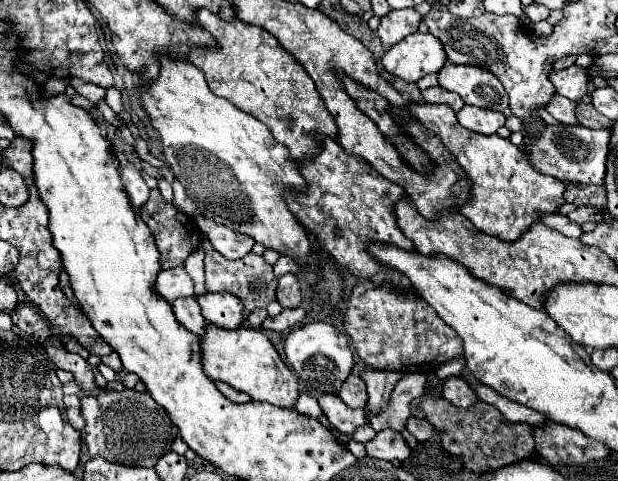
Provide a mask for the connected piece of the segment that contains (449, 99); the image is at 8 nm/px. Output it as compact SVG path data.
M430 87L430 89L424 89L422 91L422 97L426 103L444 103L444 105L450 105L456 113L464 107L464 101L456 95L456 93L450 93L442 87Z

